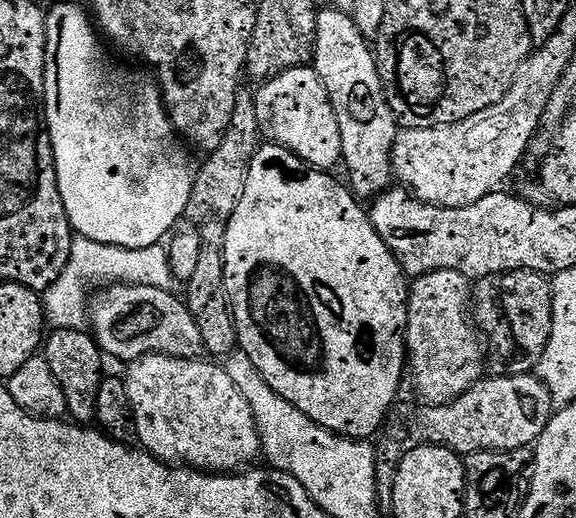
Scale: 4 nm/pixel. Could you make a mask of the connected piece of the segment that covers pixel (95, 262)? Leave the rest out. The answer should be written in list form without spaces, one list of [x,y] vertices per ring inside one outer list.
[[[74,236],[67,267],[63,267],[59,279],[55,279],[55,283],[43,293],[46,322],[54,330],[85,329],[91,317],[91,294],[98,287],[114,283],[172,290],[175,282],[168,248],[159,244],[142,249],[128,249]]]

